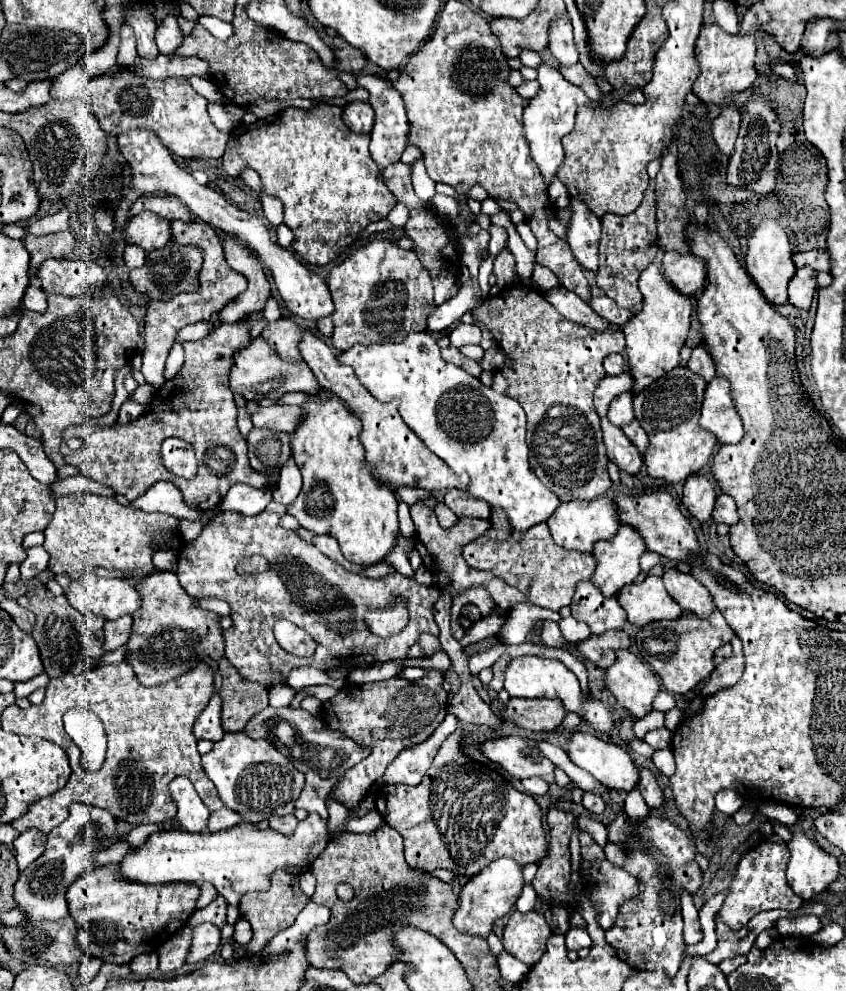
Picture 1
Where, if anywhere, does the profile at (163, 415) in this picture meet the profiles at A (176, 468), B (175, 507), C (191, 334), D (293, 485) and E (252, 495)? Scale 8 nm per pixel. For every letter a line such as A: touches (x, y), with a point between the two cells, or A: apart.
A: touches (168, 469)
B: touches (178, 490)
C: touches (198, 340)
D: touches (276, 483)
E: touches (241, 483)

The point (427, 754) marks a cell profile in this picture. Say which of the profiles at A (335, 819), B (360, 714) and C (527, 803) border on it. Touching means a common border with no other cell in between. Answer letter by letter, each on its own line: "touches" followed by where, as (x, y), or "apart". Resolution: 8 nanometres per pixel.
A: apart
B: touches (408, 747)
C: touches (426, 771)

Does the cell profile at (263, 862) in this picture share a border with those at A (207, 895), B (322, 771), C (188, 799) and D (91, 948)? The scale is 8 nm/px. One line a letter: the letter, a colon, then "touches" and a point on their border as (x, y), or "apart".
A: touches (212, 884)
B: touches (319, 815)
C: touches (192, 831)
D: touches (152, 884)

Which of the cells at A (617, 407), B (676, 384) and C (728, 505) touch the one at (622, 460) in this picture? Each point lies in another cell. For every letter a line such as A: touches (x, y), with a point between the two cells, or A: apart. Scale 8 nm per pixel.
A: touches (612, 422)
B: touches (643, 462)
C: apart

